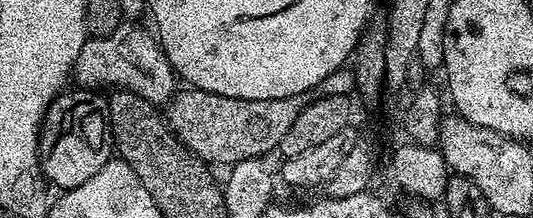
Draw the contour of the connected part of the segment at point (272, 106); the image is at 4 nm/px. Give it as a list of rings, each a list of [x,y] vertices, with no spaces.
[[[348,66],[334,70],[334,74],[326,74],[326,78],[322,78],[322,82],[318,82],[318,86],[314,86],[306,95],[277,100],[226,98],[222,94],[210,94],[206,90],[188,86],[177,91],[168,101],[166,123],[168,129],[182,142],[182,146],[186,146],[189,152],[193,152],[205,164],[231,166],[267,157],[267,152],[275,153],[282,138],[286,138],[290,126],[294,126],[294,118],[302,114],[310,101],[335,96],[348,98],[355,92],[356,73]]]

